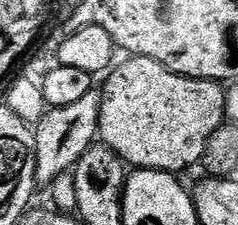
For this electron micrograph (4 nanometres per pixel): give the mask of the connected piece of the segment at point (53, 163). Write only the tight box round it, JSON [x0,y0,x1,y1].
[34,89,102,185]

